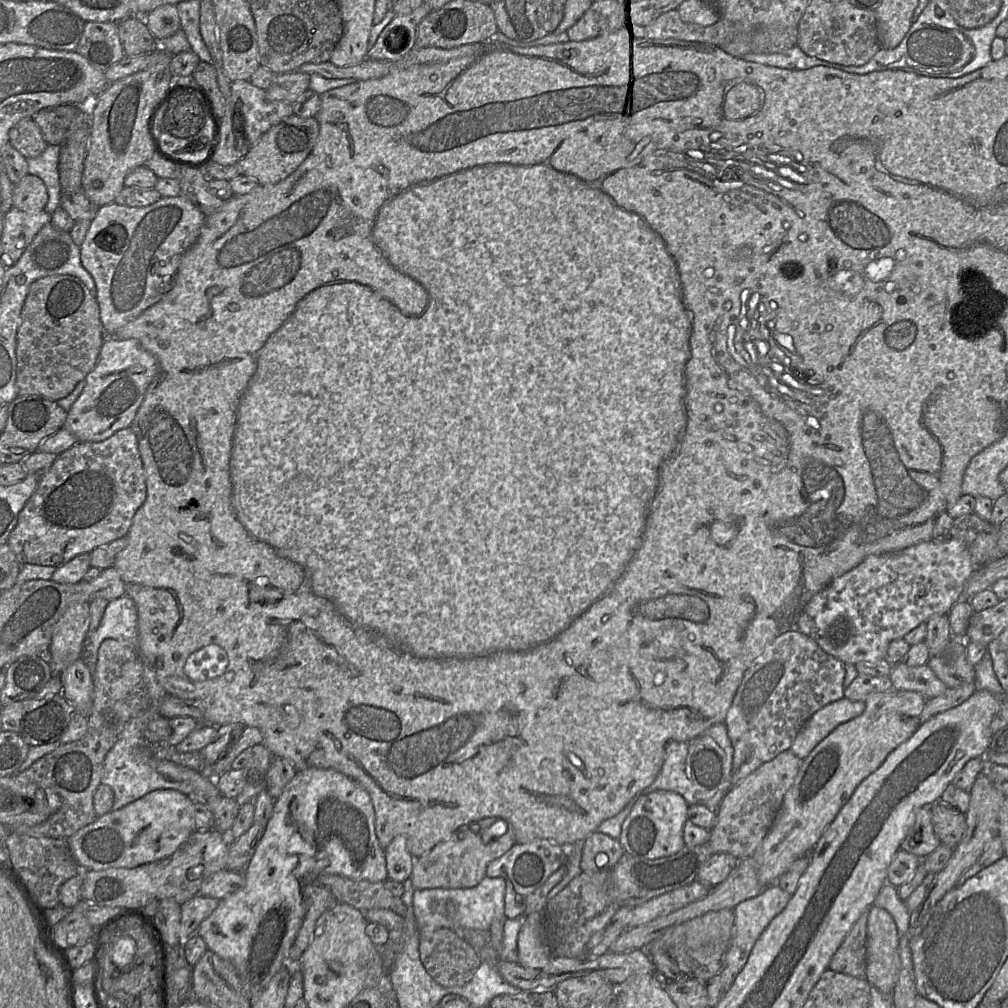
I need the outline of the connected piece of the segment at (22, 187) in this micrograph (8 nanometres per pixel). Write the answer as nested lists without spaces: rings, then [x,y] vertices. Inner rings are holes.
[[[32,174],[25,175],[13,187],[12,204],[27,213],[38,213],[45,210],[48,193],[44,182]]]

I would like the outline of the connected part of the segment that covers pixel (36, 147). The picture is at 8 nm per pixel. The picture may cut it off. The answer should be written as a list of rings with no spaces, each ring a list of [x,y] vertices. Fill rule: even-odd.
[[[32,117],[21,119],[10,129],[9,144],[26,159],[38,157],[47,147],[42,132]]]

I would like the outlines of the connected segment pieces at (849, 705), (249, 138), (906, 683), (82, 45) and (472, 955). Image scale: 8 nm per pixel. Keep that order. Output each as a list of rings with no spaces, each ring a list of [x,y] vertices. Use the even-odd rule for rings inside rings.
[[[843,697],[814,713],[802,726],[790,750],[801,760],[837,726],[860,716],[865,710],[864,701],[852,701]]]
[[[235,81],[231,85],[231,96],[235,104],[234,131],[243,135],[249,146],[253,146],[272,126],[294,114],[293,103],[270,101],[266,91],[247,81]],[[242,117],[244,132],[236,127]]]
[[[898,662],[893,664],[889,677],[893,689],[915,691],[927,700],[943,694],[948,688],[927,664],[908,666]]]
[[[86,22],[76,48],[91,65],[105,72],[125,56],[116,22]]]
[[[441,928],[431,934],[420,934],[419,956],[428,974],[439,985],[444,987],[458,987],[468,983],[478,970],[481,958],[468,942],[454,931]]]

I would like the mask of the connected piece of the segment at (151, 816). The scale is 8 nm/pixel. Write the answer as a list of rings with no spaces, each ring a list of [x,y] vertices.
[[[156,790],[121,809],[98,816],[94,822],[78,830],[67,841],[81,870],[134,868],[169,857],[195,830],[193,799],[175,790]]]

